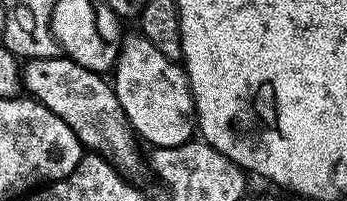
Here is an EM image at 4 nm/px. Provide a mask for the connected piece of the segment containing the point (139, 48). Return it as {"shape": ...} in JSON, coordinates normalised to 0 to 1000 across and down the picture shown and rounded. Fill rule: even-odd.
{"shape":[[[383,164],[354,184],[352,259],[323,353],[346,537],[357,537],[375,632],[412,711],[435,706],[429,721],[444,736],[527,726],[565,667],[559,478],[533,343],[504,294],[473,279],[406,164]]]}

